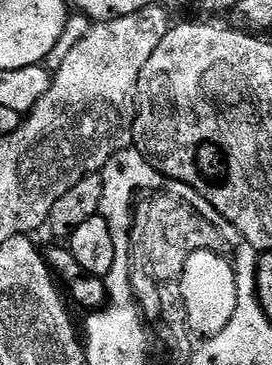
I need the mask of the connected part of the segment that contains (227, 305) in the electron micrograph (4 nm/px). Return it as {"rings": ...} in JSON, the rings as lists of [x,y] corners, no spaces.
{"rings":[[[198,250],[185,261],[183,271],[178,276],[179,283],[178,295],[187,311],[186,324],[202,339],[220,334],[237,310],[237,279],[233,264],[223,255]]]}

